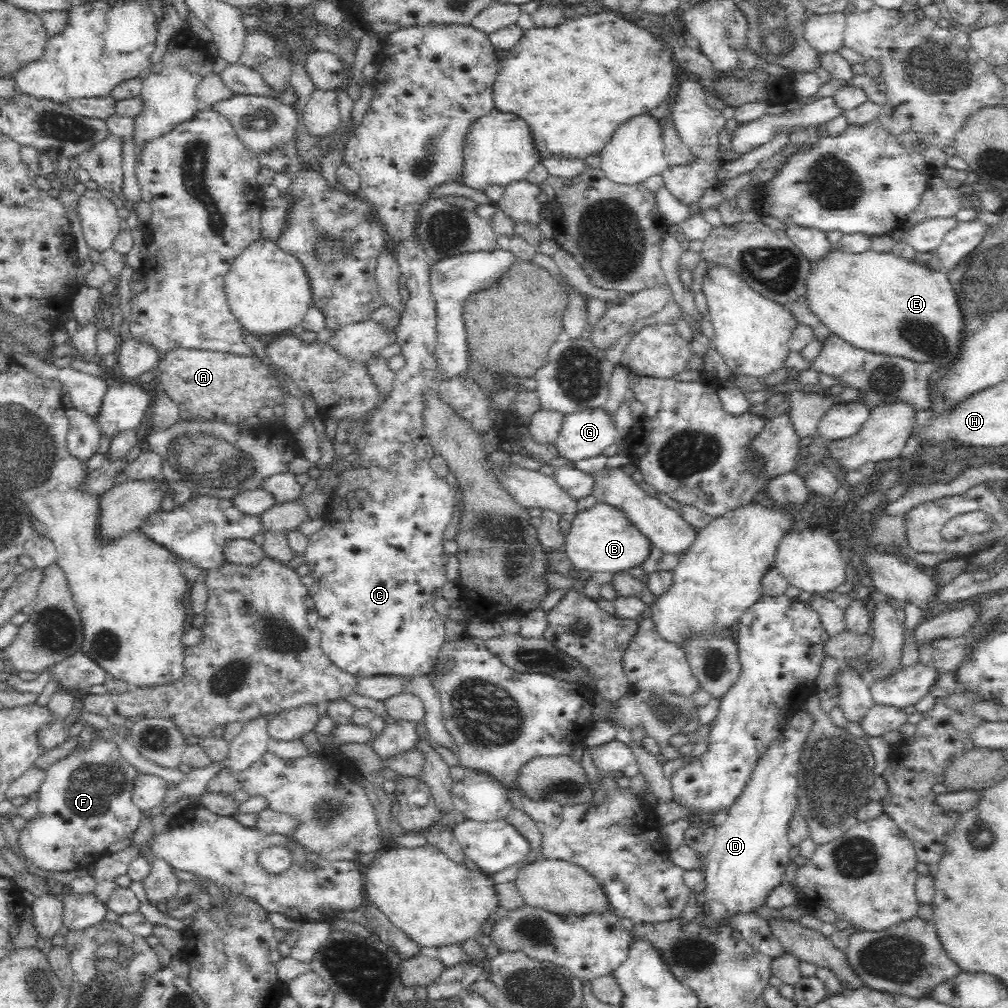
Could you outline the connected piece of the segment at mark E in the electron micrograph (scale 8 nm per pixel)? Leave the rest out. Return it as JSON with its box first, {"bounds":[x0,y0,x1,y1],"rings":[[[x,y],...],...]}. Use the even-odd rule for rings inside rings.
{"bounds":[806,250,965,369],"rings":[[[832,250],[832,254],[822,260],[822,262],[814,262],[811,264],[812,270],[808,285],[808,292],[806,292],[806,300],[810,309],[820,317],[820,320],[832,331],[834,334],[840,336],[840,338],[846,340],[852,344],[852,346],[864,349],[876,354],[885,354],[886,356],[894,356],[899,358],[906,358],[918,363],[929,363],[934,365],[936,369],[950,369],[955,368],[955,365],[961,360],[960,354],[962,354],[962,342],[964,342],[965,336],[965,314],[962,313],[962,307],[958,303],[958,295],[954,291],[954,287],[950,282],[950,277],[944,274],[941,270],[935,271],[928,268],[926,265],[918,264],[914,260],[904,259],[897,257],[892,252],[872,252],[868,250],[860,254],[844,254],[837,250]]]}

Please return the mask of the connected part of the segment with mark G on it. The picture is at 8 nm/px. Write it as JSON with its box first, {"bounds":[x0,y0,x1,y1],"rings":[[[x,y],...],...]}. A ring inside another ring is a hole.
{"bounds":[553,408,618,463],"rings":[[[588,408],[563,415],[561,429],[553,445],[558,453],[558,462],[574,463],[602,454],[602,450],[612,443],[618,443],[618,434],[610,415],[603,408]]]}

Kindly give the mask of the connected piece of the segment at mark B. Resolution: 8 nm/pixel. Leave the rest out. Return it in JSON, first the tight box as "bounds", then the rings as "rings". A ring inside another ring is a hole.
{"bounds":[564,502,651,577],"rings":[[[597,502],[584,511],[576,512],[565,537],[564,548],[573,566],[603,577],[641,566],[651,554],[647,536],[636,528],[625,511],[605,502]]]}

